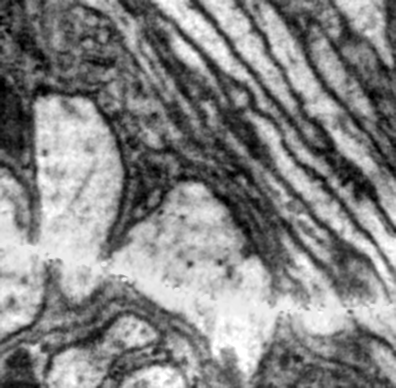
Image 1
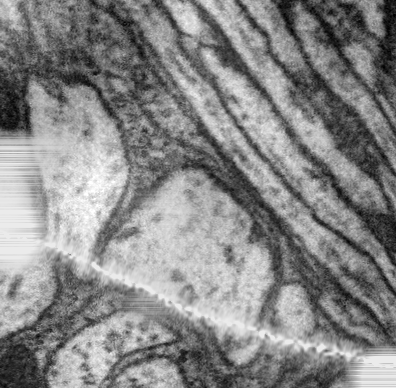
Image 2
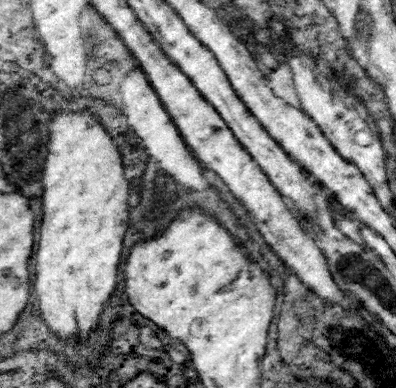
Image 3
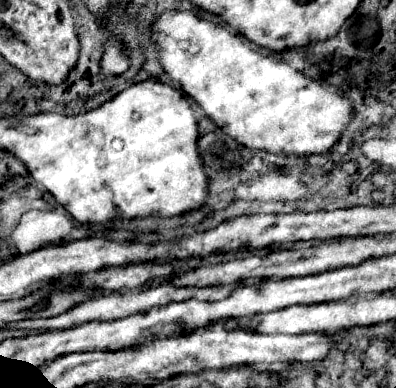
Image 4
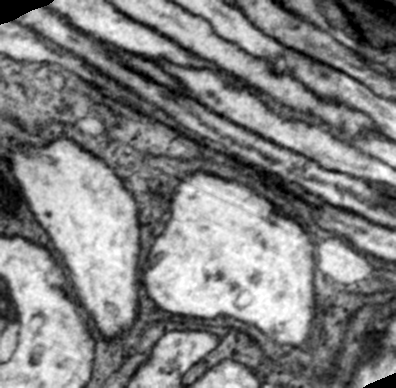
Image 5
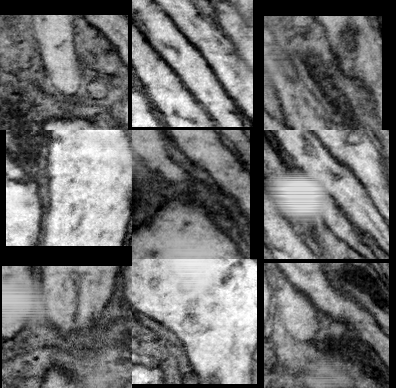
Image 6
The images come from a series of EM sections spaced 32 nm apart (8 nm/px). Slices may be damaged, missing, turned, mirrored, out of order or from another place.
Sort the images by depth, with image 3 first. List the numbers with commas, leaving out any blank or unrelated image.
3, 6, 4, 1, 5, 2

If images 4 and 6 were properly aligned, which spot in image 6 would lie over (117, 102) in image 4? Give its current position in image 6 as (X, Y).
(150, 306)

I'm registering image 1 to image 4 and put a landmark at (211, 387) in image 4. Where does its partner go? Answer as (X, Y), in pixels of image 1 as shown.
(351, 87)

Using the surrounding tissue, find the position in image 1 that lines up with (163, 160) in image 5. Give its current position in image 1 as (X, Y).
(170, 148)

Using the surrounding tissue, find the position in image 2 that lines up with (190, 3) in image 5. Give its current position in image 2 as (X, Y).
(257, 13)

